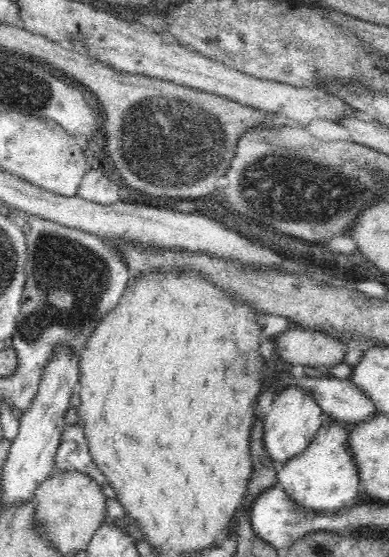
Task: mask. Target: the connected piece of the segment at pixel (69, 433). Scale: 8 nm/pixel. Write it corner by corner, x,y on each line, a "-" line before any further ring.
81,423
64,425
62,438
55,456
54,472
79,471
100,486
107,485
107,478
101,474
90,454

